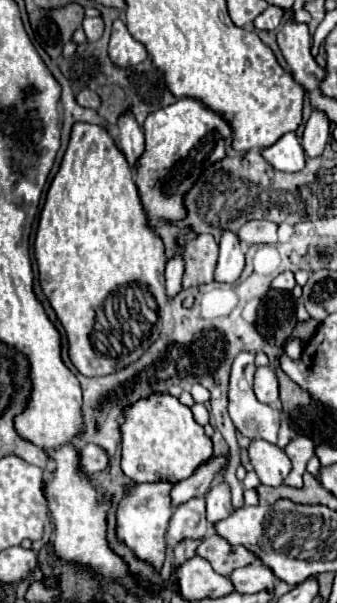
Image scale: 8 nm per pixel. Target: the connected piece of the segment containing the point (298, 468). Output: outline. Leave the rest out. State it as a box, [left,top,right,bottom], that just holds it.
[285,436,315,488]

